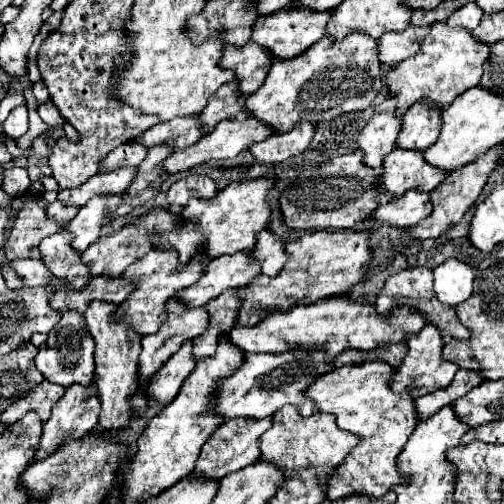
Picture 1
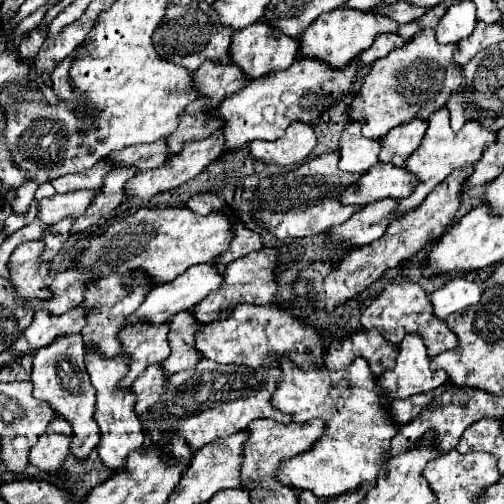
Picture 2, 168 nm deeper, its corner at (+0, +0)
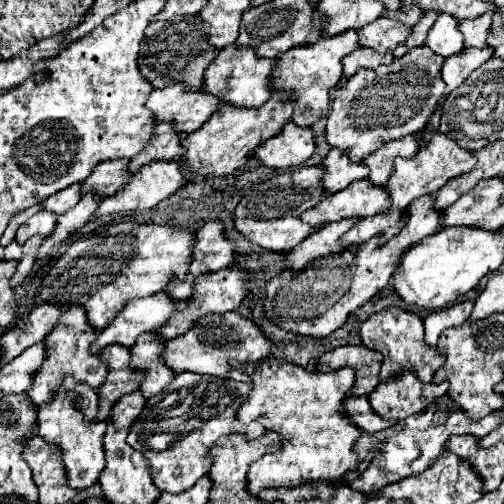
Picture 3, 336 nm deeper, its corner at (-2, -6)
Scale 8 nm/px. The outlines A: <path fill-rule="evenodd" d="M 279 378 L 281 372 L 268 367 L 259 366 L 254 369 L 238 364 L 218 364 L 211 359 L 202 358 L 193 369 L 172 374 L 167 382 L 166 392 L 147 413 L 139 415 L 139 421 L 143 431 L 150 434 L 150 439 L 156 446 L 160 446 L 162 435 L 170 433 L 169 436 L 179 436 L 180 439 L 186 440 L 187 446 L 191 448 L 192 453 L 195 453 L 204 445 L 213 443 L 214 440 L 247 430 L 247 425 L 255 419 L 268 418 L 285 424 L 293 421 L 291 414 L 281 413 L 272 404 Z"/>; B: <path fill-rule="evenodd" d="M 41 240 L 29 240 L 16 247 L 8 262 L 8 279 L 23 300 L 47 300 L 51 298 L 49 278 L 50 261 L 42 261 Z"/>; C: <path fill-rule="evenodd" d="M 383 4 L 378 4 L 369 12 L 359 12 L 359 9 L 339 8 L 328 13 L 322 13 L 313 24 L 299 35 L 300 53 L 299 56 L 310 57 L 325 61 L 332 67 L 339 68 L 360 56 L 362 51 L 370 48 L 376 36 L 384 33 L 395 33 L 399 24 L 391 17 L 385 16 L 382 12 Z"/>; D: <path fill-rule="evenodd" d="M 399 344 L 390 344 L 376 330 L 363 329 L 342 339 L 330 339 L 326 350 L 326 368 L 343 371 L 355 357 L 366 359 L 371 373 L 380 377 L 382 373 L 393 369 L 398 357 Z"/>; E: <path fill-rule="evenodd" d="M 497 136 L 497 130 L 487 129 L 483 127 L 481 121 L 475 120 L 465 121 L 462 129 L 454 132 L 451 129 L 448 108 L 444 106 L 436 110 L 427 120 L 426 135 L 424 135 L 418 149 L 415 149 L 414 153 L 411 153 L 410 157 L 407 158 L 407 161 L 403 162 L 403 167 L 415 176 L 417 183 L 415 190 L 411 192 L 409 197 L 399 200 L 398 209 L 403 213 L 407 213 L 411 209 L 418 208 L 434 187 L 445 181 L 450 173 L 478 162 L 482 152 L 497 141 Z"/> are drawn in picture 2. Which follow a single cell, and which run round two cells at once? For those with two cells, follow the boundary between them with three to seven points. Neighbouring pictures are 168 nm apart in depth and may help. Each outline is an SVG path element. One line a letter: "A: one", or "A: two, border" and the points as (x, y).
A: one
B: one
C: one
D: one
E: one

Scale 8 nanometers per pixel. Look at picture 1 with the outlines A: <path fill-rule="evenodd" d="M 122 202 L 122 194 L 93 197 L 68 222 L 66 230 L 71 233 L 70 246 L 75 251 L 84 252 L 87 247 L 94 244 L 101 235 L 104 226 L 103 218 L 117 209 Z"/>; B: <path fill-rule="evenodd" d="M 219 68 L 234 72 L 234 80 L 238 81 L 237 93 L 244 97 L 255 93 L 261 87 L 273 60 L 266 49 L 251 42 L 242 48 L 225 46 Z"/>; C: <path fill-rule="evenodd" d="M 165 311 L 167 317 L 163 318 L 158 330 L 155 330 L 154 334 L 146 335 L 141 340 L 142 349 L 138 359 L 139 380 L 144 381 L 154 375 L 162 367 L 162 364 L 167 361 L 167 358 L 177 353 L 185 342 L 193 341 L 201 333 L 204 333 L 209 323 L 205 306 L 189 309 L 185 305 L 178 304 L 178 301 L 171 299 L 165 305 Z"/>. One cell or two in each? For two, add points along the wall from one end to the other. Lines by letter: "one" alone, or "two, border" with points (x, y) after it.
A: one
B: one
C: one

